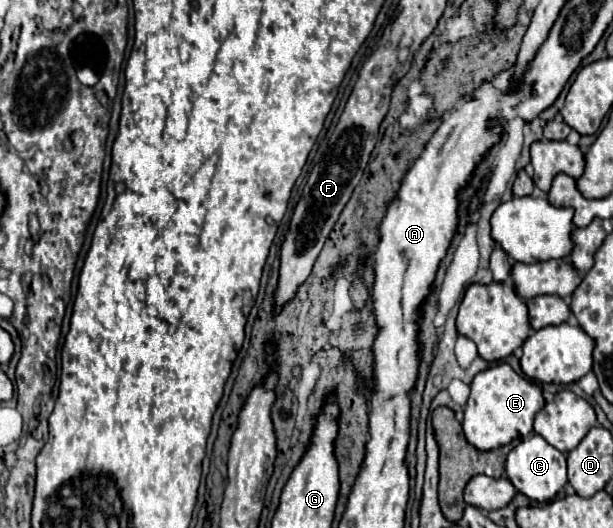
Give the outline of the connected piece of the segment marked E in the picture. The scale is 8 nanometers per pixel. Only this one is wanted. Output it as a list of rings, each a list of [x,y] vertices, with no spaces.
[[[497,364],[479,372],[471,382],[471,396],[465,404],[463,432],[471,446],[477,450],[495,450],[515,438],[525,438],[533,430],[535,414],[545,406],[541,388],[527,378],[519,376],[509,364]]]

